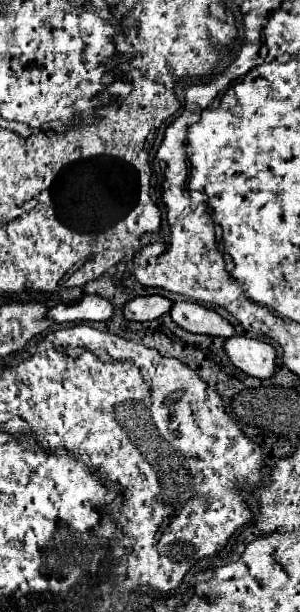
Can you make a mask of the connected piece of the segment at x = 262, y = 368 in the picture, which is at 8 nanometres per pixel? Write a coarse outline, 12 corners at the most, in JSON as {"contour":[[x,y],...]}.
{"contour":[[242,335],[226,339],[232,363],[250,377],[270,379],[276,349]]}

